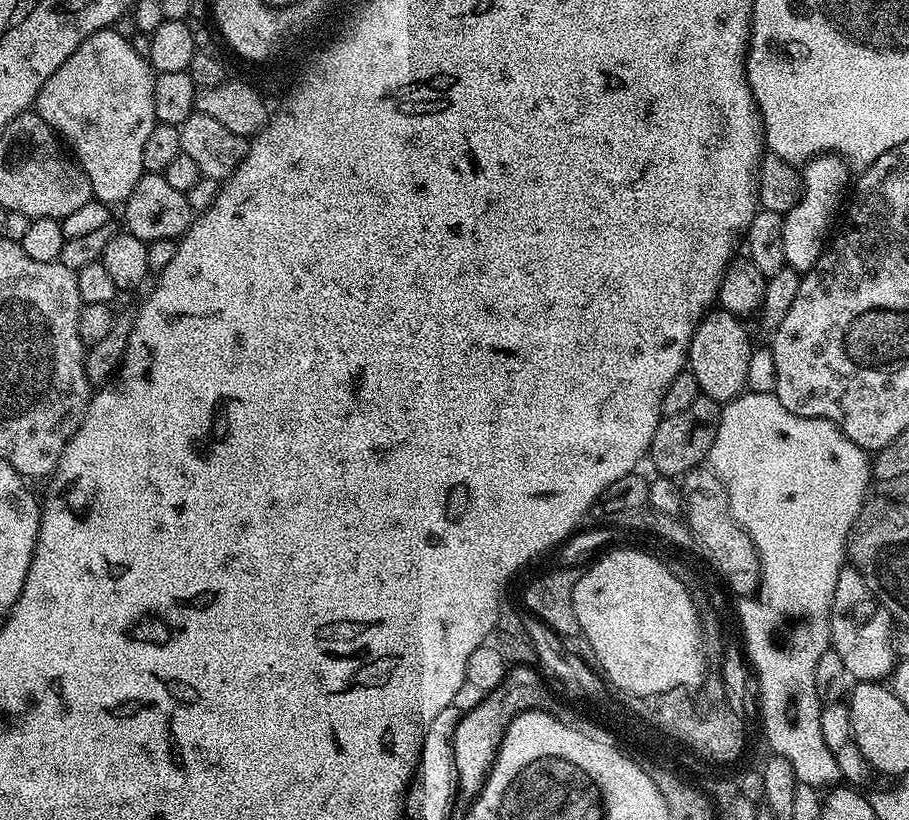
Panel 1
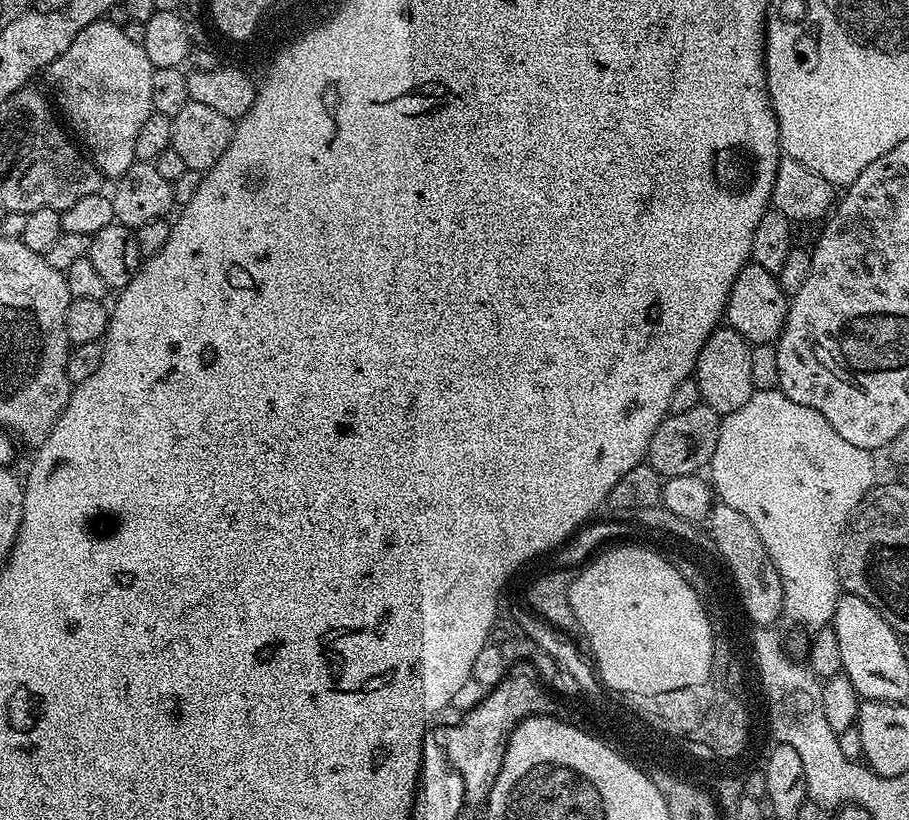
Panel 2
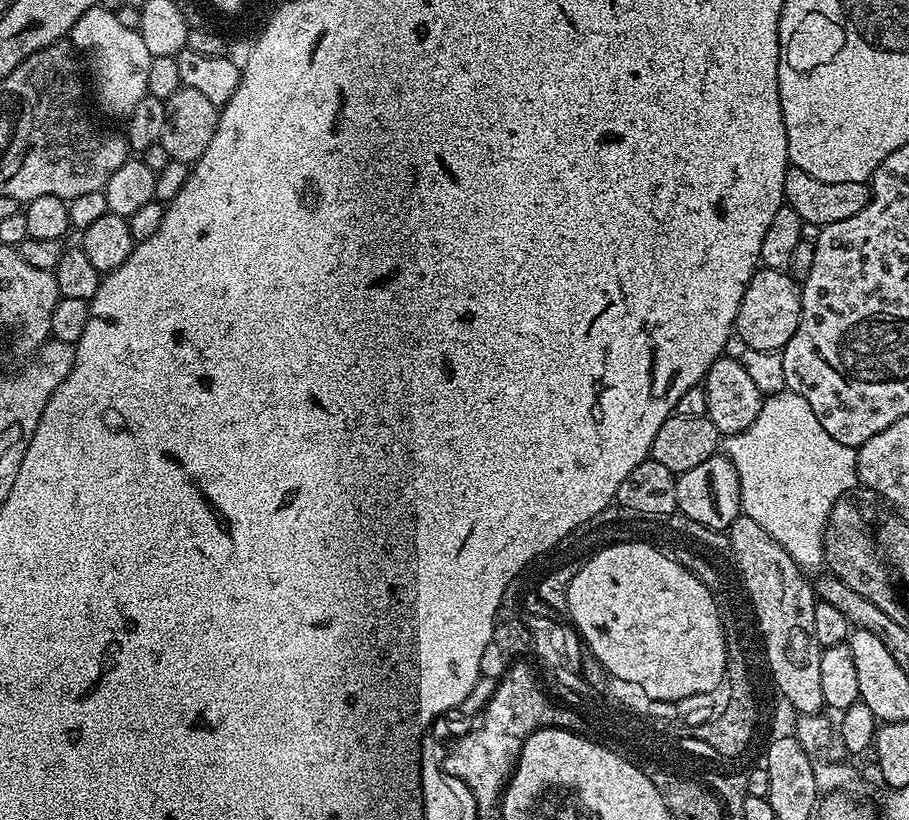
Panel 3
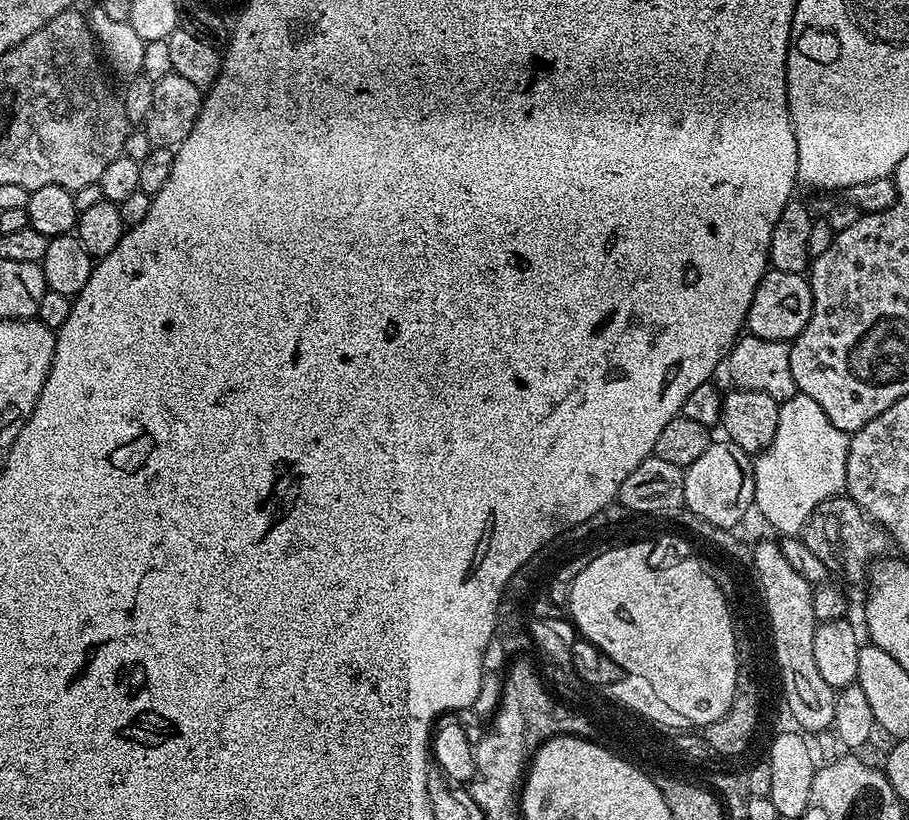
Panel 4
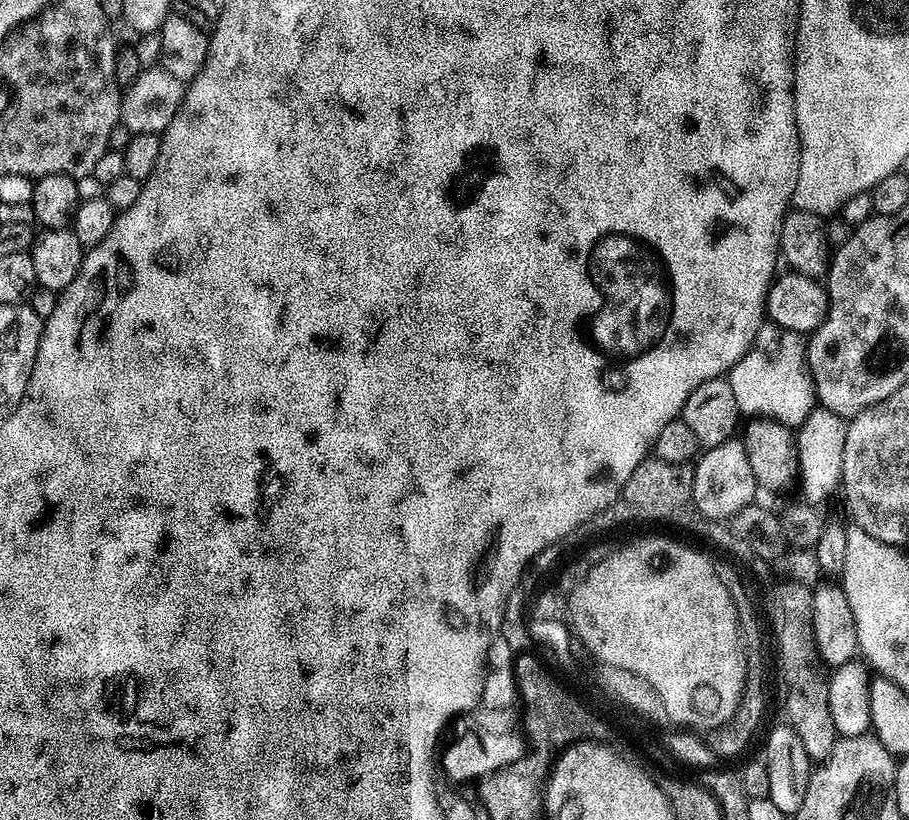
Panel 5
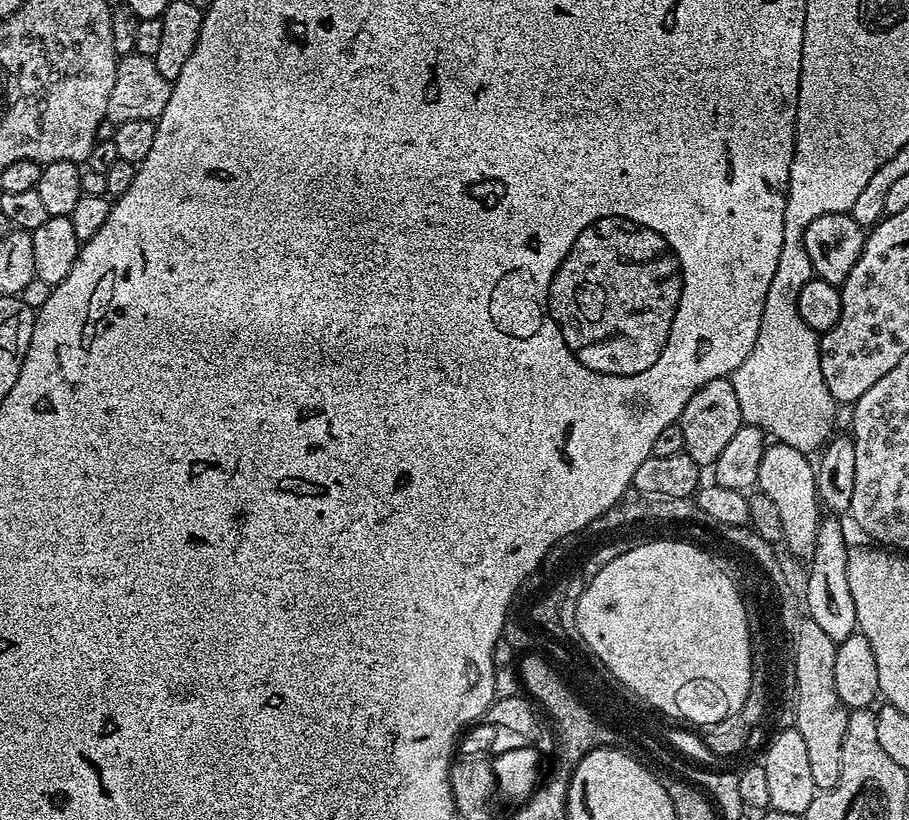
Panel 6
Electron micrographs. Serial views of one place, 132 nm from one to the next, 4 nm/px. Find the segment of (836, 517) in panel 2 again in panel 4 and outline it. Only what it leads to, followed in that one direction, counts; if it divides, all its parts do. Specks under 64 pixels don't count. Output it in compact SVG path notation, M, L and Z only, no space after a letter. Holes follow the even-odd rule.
M794 395L780 404L778 430L770 446L759 453L754 460L754 501L755 511L764 515L764 520L772 528L780 531L781 537L799 537L804 531L804 524L814 514L814 510L831 496L839 496L846 488L846 458L848 457L849 433L838 430L826 418L826 410L809 396Z

